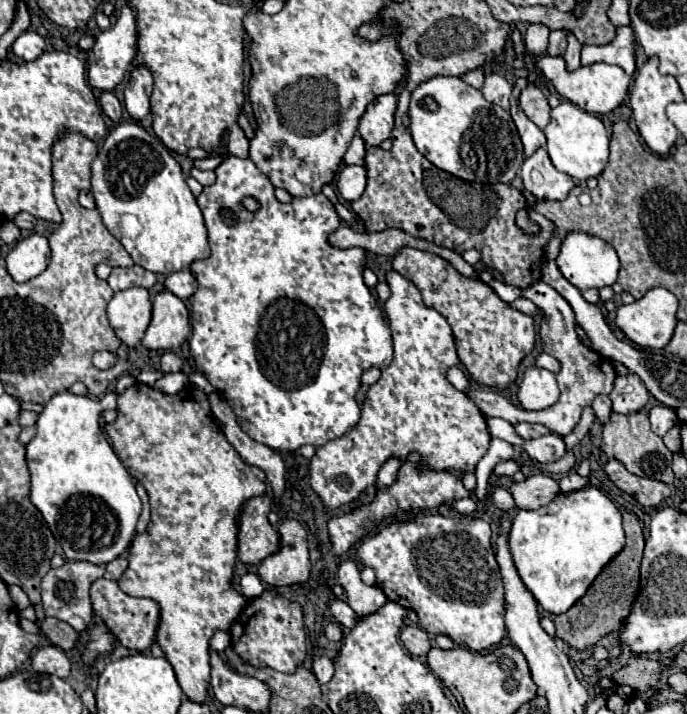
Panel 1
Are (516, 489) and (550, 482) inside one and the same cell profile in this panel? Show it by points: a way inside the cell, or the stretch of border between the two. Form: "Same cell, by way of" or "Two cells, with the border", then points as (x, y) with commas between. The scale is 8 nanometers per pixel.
Same cell, by way of (533, 485)

